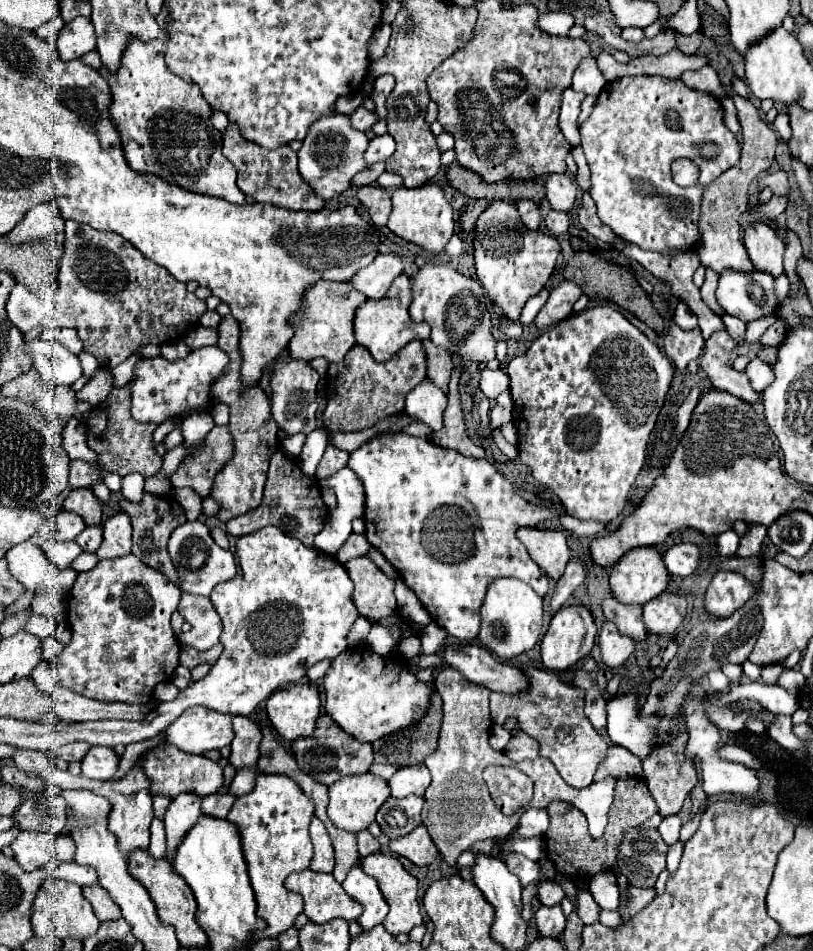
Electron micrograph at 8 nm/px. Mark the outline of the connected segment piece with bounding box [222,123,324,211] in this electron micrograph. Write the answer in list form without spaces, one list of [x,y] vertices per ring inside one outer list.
[[[230,123],[222,133],[222,151],[224,157],[238,171],[238,189],[242,189],[244,195],[252,197],[256,203],[270,203],[274,207],[284,207],[294,211],[318,211],[324,207],[324,201],[312,195],[310,187],[298,175],[296,151],[292,151],[288,145],[278,147],[274,151],[264,149],[258,143],[244,139],[238,125]]]

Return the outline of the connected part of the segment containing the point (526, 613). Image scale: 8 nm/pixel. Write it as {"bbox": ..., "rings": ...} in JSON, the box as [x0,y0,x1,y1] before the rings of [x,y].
{"bbox":[478,577,542,657],"rings":[[[510,577],[494,579],[488,589],[480,609],[480,633],[478,639],[490,651],[500,657],[516,657],[524,651],[530,651],[542,633],[542,597],[538,597],[526,583]]]}

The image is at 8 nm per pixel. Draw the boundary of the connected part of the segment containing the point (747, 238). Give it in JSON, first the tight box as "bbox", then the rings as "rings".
{"bbox":[744,223,784,277],"rings":[[[750,223],[744,227],[744,247],[758,267],[758,271],[766,271],[774,277],[784,273],[782,255],[784,241],[778,237],[776,229],[764,223]]]}

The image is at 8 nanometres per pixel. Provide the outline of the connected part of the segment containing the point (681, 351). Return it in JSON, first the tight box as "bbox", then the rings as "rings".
{"bbox":[662,319,704,373],"rings":[[[670,319],[668,333],[664,335],[664,341],[662,341],[662,351],[674,363],[676,373],[684,373],[686,365],[692,359],[698,359],[698,355],[702,351],[702,345],[704,345],[704,337],[698,331],[698,327],[692,329],[692,331],[682,331]]]}

